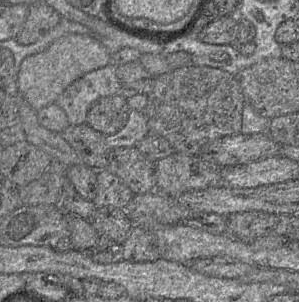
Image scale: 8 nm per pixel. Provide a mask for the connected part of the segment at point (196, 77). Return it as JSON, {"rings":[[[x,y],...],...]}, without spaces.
{"rings":[[[188,65],[155,77],[150,91],[142,94],[147,94],[147,105],[143,112],[147,117],[149,133],[167,139],[176,150],[175,153],[198,155],[206,144],[241,133],[245,98],[237,75],[209,66]]]}

